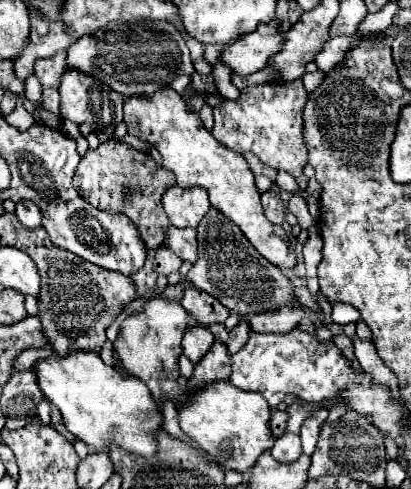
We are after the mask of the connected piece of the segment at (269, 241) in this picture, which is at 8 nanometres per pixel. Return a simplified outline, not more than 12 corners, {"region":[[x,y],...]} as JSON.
{"region":[[177,91],[129,97],[129,135],[179,187],[203,187],[267,261],[295,265],[247,161]]}

